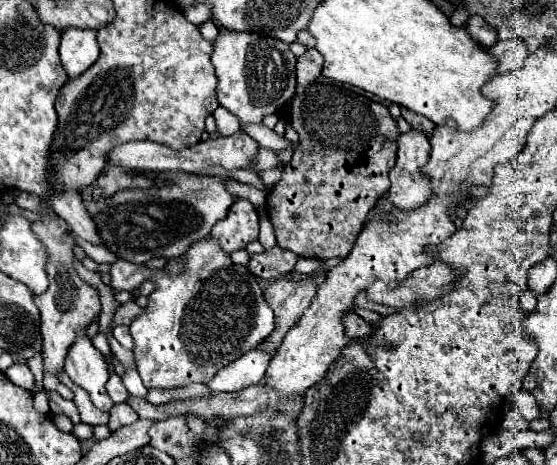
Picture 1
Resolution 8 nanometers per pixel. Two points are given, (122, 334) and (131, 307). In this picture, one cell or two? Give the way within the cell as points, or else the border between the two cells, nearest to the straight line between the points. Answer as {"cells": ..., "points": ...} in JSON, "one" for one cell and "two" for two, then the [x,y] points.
{"cells":"two","points":[[111,332],[115,327],[119,325],[129,326]]}

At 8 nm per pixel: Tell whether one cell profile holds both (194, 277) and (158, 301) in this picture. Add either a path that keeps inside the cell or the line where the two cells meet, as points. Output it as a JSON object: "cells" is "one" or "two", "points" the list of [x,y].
{"cells":"one","points":[[180,283]]}

